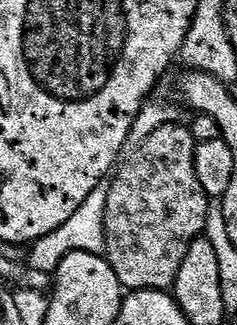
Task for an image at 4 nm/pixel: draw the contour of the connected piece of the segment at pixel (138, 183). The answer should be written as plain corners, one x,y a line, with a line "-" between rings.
177,122
154,130
140,146
127,153
128,160
119,161
108,184
103,255
124,290
163,292
171,289
178,278
182,258
186,258
186,250
190,250
190,242
205,235
208,227
210,198
202,190
202,182
198,182
198,170
194,170
197,143
191,127
182,125

